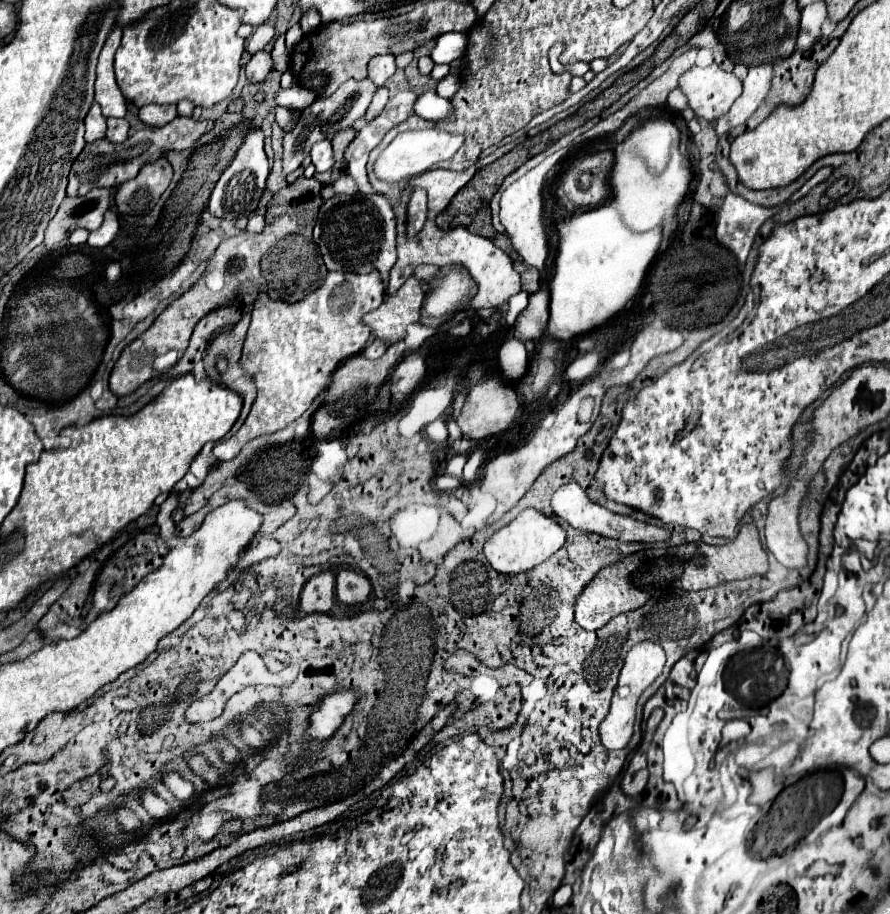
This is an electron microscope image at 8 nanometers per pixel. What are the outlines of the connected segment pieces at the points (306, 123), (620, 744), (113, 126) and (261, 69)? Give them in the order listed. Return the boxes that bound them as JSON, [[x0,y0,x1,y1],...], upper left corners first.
[[284,79,376,173],[598,643,666,751],[106,119,128,143],[246,51,272,83]]

